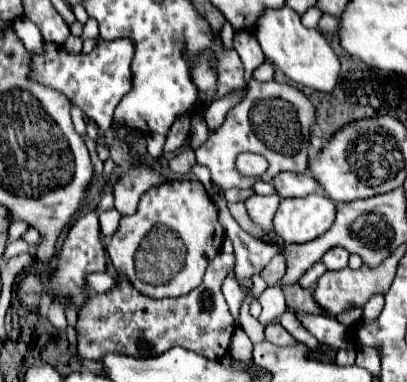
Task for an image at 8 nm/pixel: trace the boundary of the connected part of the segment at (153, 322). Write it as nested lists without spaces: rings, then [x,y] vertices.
[[[217,255],[213,261],[209,261],[209,267],[205,271],[203,283],[193,289],[189,295],[177,297],[177,299],[149,299],[147,295],[141,295],[125,275],[117,275],[117,283],[107,293],[95,293],[85,301],[85,307],[77,313],[77,351],[83,359],[101,359],[109,351],[117,351],[119,355],[133,355],[133,357],[153,357],[161,355],[167,349],[179,345],[189,351],[195,351],[207,359],[223,359],[229,353],[231,335],[235,331],[235,319],[229,313],[229,307],[225,299],[221,297],[221,283],[227,277],[229,271],[235,267],[235,255]]]

